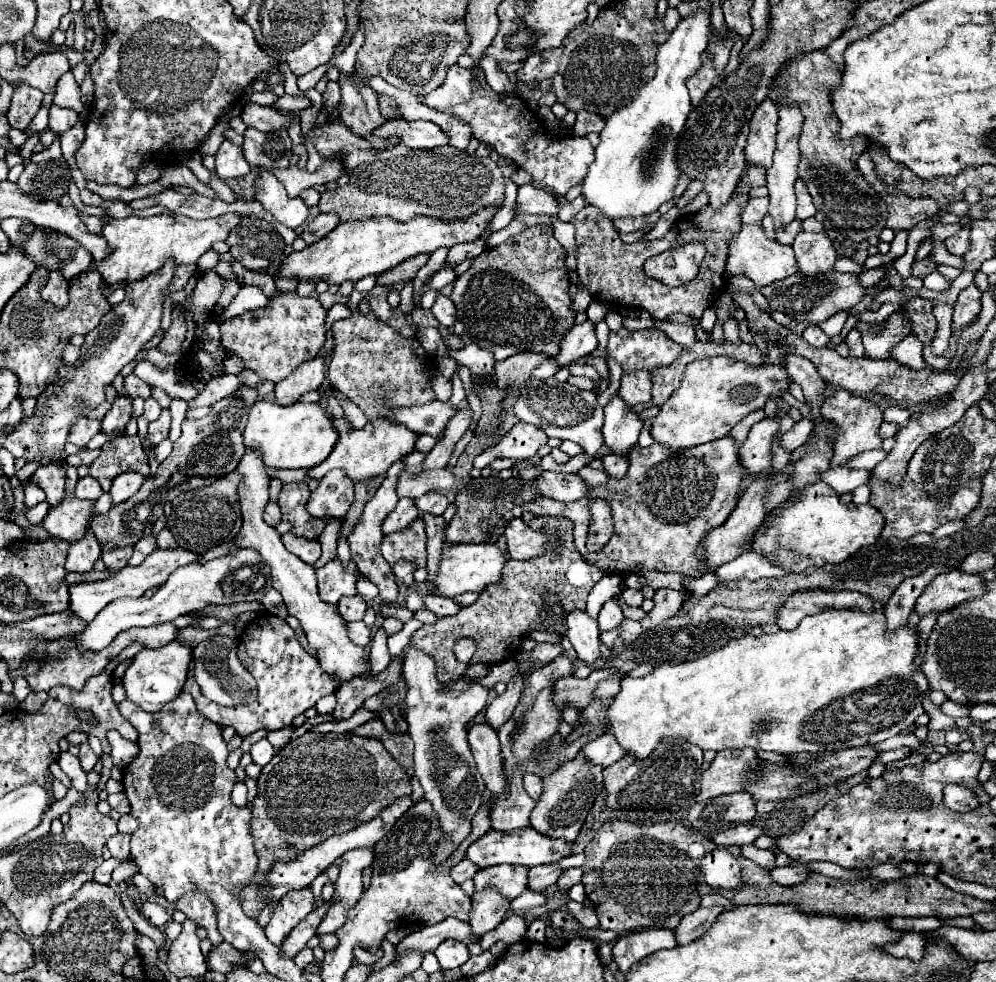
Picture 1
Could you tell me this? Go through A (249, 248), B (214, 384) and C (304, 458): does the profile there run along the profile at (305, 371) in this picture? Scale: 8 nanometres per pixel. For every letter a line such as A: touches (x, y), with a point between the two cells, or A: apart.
A: apart
B: apart
C: touches (284, 405)

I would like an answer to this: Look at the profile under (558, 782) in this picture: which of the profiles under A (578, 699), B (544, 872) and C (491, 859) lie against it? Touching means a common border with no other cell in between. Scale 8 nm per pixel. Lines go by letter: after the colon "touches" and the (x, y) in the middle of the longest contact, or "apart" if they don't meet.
A: apart
B: apart
C: touches (548, 836)

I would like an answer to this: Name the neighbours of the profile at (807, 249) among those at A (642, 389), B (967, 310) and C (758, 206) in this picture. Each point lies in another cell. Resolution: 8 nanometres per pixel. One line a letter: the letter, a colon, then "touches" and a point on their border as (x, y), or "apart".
A: apart
B: apart
C: apart

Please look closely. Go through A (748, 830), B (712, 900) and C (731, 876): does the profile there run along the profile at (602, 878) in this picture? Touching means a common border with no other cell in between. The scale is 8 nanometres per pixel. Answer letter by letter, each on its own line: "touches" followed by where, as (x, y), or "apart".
A: touches (715, 843)
B: touches (703, 897)
C: touches (702, 872)

